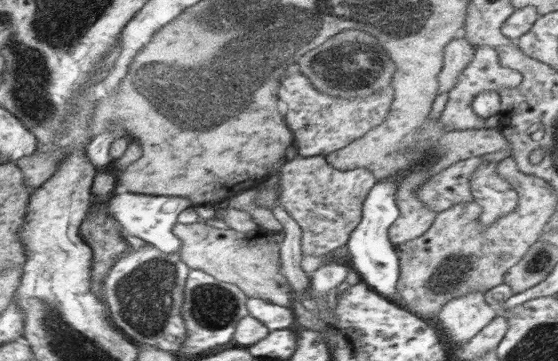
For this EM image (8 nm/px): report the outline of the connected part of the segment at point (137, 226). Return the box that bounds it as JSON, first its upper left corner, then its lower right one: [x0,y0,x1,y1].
[106,192,192,254]

